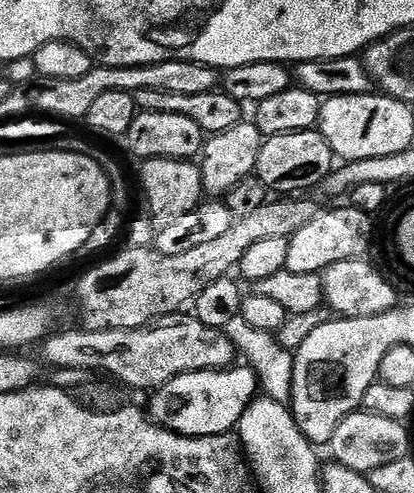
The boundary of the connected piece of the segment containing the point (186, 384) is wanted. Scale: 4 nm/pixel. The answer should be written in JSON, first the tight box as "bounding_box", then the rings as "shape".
{"bounding_box":[150,367,259,438],"shape":[[[237,367],[189,372],[169,380],[150,395],[150,417],[166,430],[190,438],[230,433],[238,427],[241,416],[259,390],[258,378],[252,368]]]}

